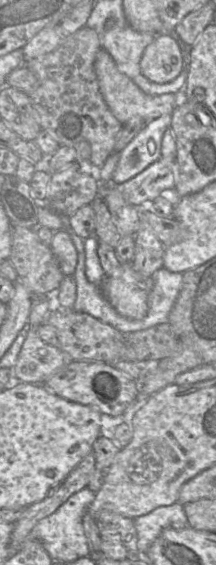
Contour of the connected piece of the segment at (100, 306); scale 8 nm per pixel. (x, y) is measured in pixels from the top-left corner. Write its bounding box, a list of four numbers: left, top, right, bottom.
[65,219,153,334]

